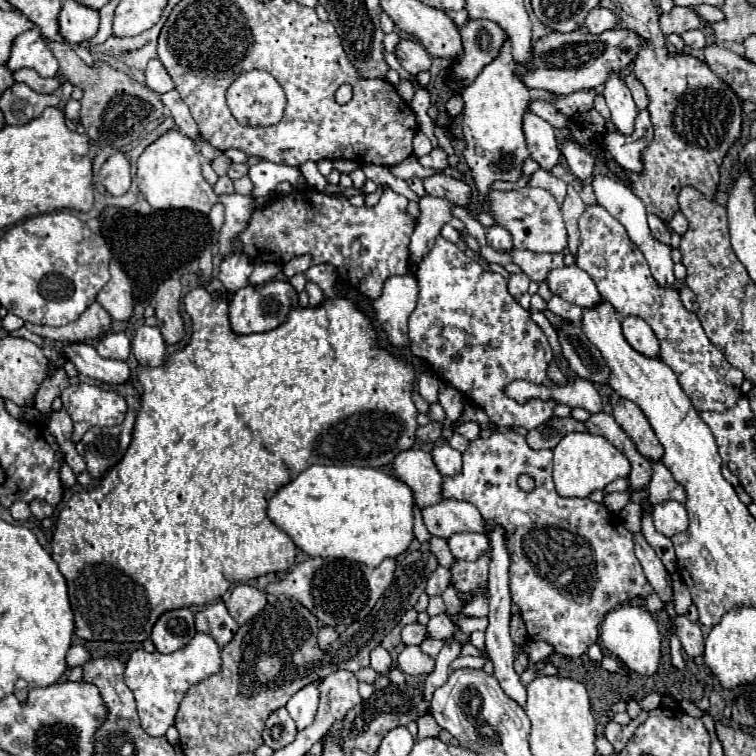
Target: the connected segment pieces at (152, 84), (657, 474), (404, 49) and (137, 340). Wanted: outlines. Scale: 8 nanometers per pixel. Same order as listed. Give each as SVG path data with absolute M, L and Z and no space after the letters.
M152 59L146 67L146 85L156 91L156 93L168 93L174 89L174 83L168 75L168 71L164 69L164 65L160 63L160 59Z
M660 461L654 463L652 467L652 479L648 483L648 499L652 505L664 501L680 501L680 503L686 501L682 485L674 481L670 471Z
M402 39L396 47L396 57L400 59L402 67L410 73L410 75L418 75L420 71L428 71L432 65L430 55L426 53L424 45L412 39Z
M142 325L136 329L132 339L132 353L144 367L158 367L164 363L166 343L160 335L158 327Z

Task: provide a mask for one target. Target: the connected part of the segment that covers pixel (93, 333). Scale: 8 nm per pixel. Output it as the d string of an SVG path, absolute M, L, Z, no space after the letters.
M92 303L74 323L68 323L64 327L26 323L26 329L56 343L74 343L74 341L92 343L112 331L112 317L104 307L100 307L98 303Z

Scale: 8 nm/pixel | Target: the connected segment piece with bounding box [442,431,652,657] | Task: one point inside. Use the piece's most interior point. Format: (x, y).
(573, 563)

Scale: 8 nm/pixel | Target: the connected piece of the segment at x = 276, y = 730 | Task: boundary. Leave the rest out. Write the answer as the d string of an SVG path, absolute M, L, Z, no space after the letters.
M276 709L274 713L270 713L270 717L266 719L264 731L262 731L262 739L270 749L282 749L286 745L290 745L296 737L296 725L292 721L292 717L288 715L288 711Z

